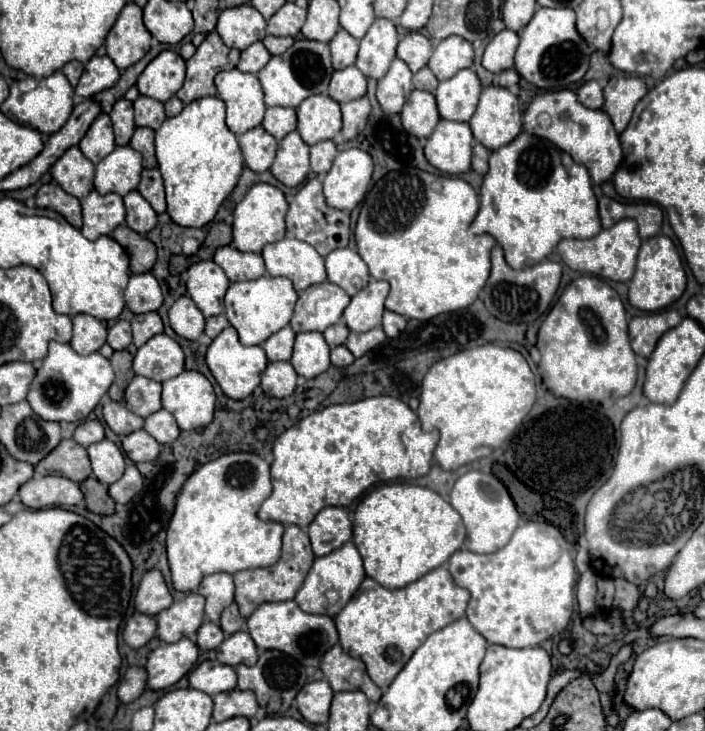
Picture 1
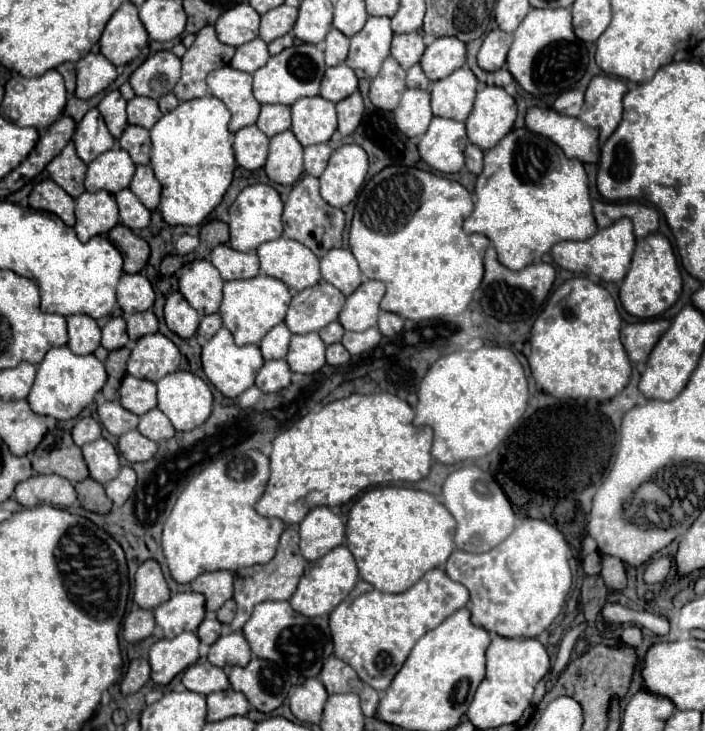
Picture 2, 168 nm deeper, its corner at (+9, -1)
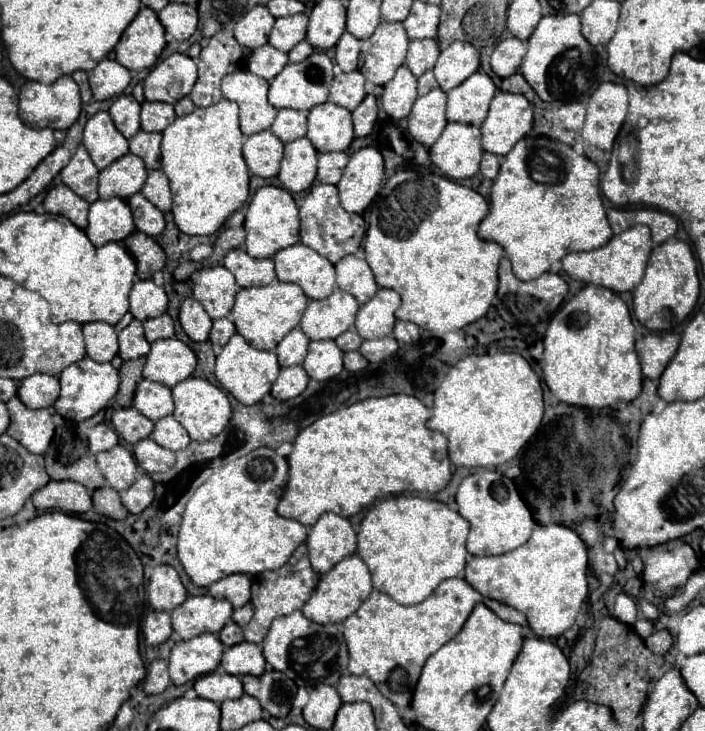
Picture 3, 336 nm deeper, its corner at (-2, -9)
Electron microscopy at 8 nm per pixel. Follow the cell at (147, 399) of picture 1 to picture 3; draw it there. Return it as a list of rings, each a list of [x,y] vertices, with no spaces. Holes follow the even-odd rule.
[[[150,379],[140,381],[140,385],[134,393],[132,405],[152,421],[158,421],[158,419],[174,413],[174,403],[172,403],[170,389],[162,383],[150,381]]]

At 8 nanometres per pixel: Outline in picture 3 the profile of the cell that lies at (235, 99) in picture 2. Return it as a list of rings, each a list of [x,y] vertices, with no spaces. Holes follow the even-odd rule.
[[[234,71],[222,81],[222,95],[240,107],[240,129],[252,135],[270,129],[276,109],[268,103],[268,81],[246,71]]]

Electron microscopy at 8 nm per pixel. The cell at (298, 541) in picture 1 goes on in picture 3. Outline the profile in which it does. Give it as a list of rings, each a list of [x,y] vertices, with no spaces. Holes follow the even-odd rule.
[[[302,543],[302,545],[296,547],[296,551],[292,553],[292,557],[290,557],[290,561],[288,561],[286,565],[282,565],[282,567],[276,569],[276,571],[266,571],[266,573],[262,573],[262,579],[266,581],[266,585],[264,585],[264,583],[258,583],[258,581],[252,585],[254,617],[252,617],[252,621],[244,627],[244,639],[246,639],[246,641],[252,641],[252,643],[260,643],[260,641],[264,639],[264,635],[266,635],[270,623],[272,623],[276,617],[288,615],[288,613],[300,609],[300,607],[308,601],[308,597],[312,595],[312,591],[314,591],[314,587],[316,587],[320,575],[312,569],[312,565],[310,565],[310,561],[308,561],[308,547]]]

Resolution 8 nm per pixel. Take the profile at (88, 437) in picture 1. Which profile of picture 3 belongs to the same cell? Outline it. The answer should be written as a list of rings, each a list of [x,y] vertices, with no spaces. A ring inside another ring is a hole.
[[[100,423],[88,431],[88,447],[90,447],[90,453],[94,453],[94,455],[100,451],[112,449],[116,443],[118,443],[116,431],[104,423]]]

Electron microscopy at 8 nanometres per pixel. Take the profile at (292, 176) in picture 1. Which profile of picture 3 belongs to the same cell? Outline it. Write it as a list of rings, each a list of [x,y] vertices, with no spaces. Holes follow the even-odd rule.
[[[298,137],[284,145],[284,159],[280,167],[280,181],[288,191],[304,191],[316,181],[316,149],[308,137]]]

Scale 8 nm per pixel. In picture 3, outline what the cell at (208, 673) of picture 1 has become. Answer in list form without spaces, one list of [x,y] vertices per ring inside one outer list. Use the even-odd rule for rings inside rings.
[[[220,669],[198,677],[194,681],[194,689],[200,697],[210,699],[214,703],[222,703],[226,699],[234,699],[234,697],[240,697],[244,693],[240,679],[232,677],[230,673],[220,671]]]

